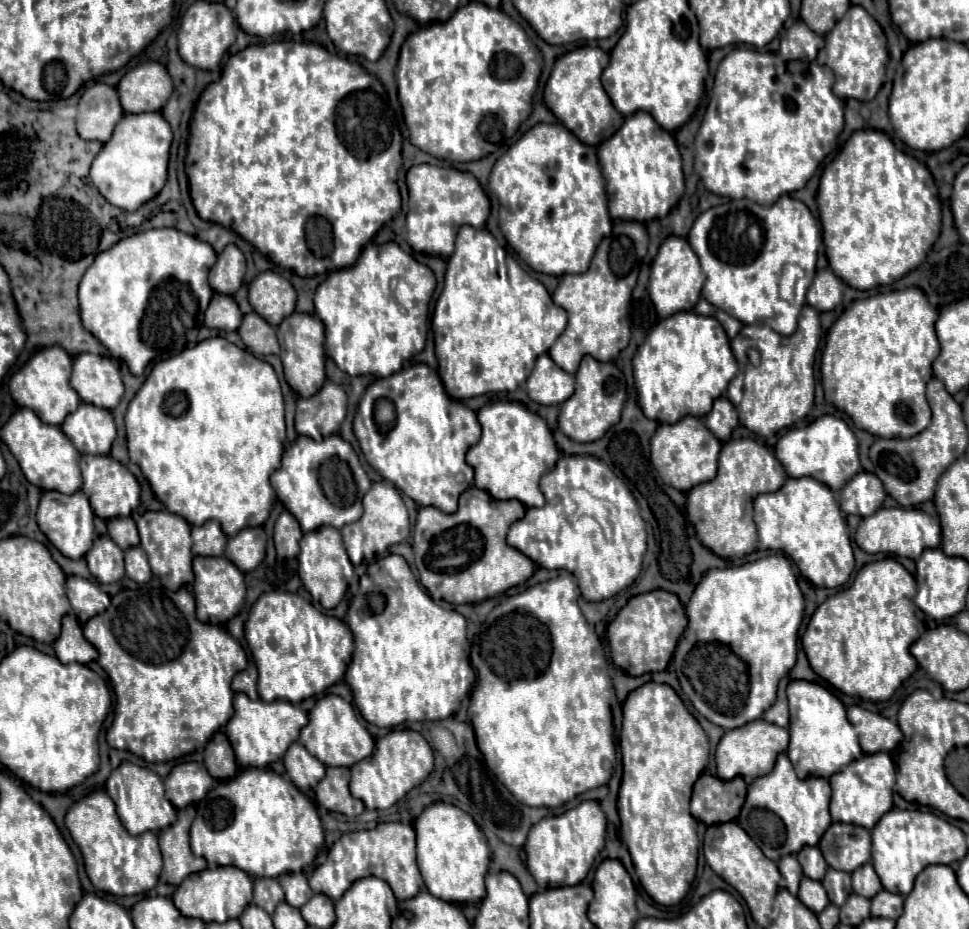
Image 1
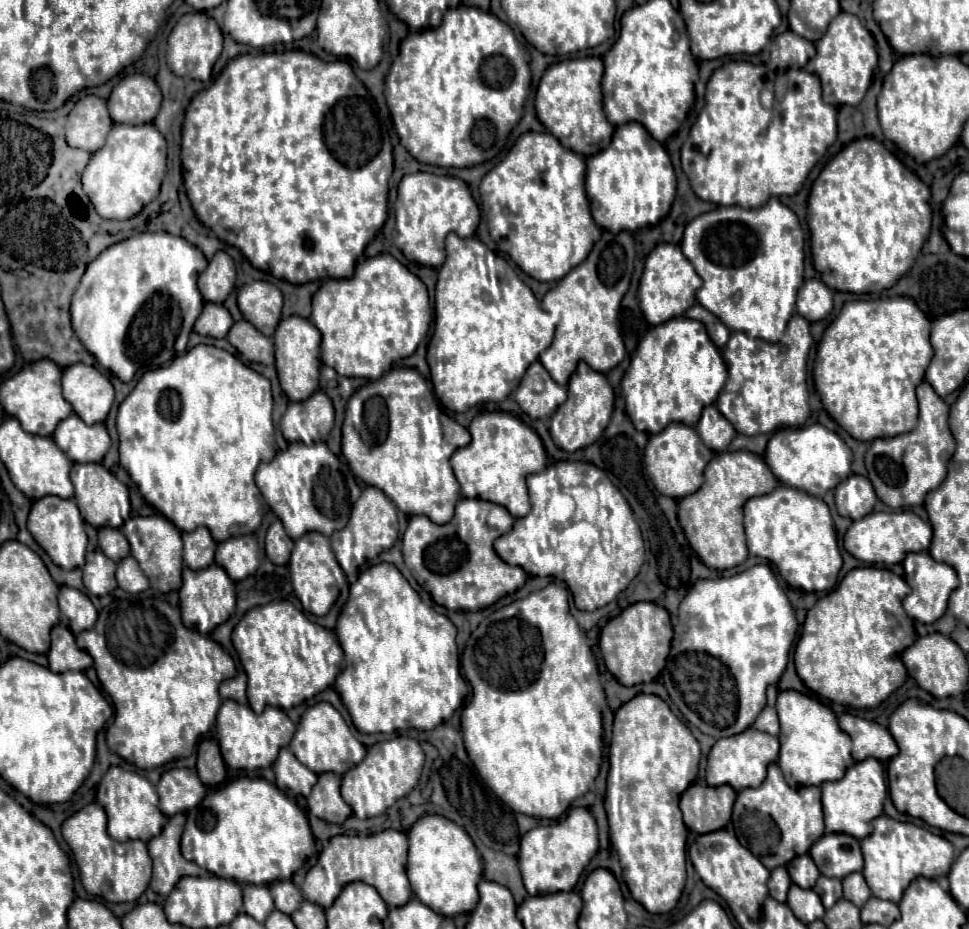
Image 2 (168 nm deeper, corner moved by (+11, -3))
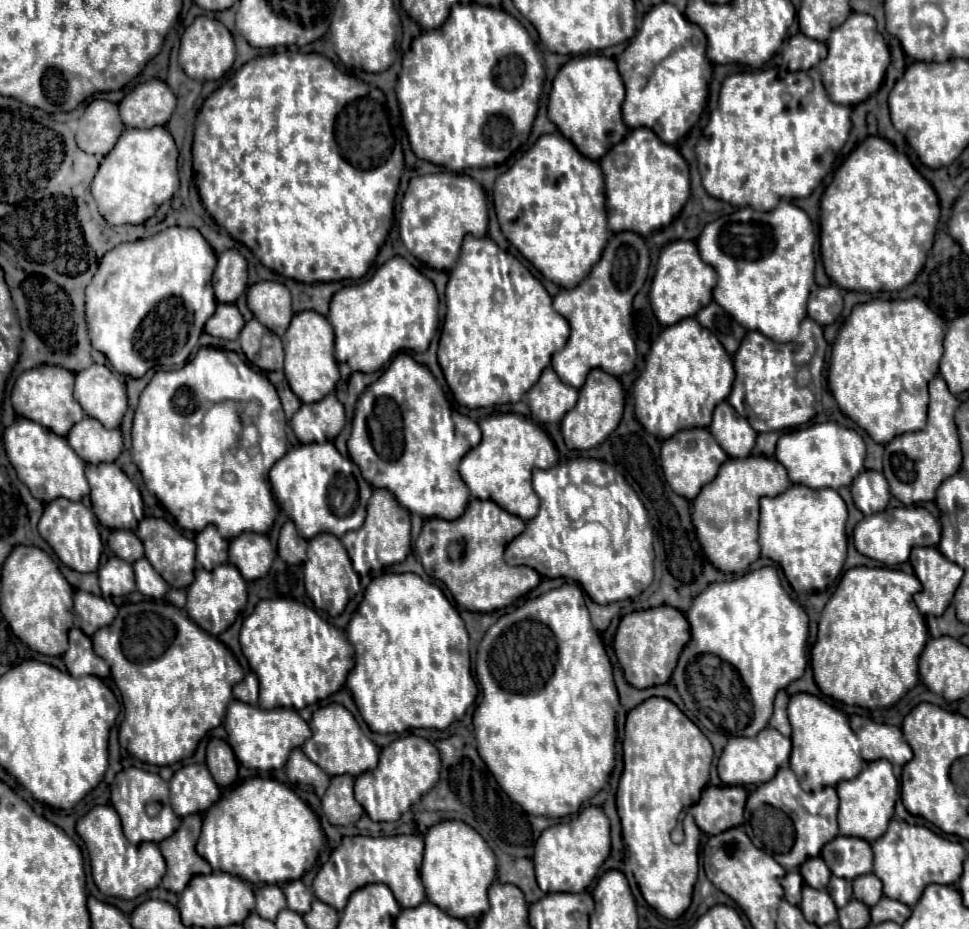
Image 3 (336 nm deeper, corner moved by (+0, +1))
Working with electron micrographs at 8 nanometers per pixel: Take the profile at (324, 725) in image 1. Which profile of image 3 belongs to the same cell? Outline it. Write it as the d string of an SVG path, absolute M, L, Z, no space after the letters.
M330 703L326 707L320 707L312 715L310 729L312 729L312 737L304 743L302 751L320 769L324 769L330 777L334 777L334 775L352 775L352 777L356 777L356 775L360 775L360 773L376 767L380 747L376 743L372 743L362 733L362 729L356 723L354 715L346 707L342 707L338 703Z

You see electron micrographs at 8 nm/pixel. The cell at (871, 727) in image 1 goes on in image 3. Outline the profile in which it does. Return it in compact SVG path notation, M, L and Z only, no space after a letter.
M860 715L850 717L850 727L858 735L864 761L888 759L892 765L904 765L912 759L910 745L904 741L898 727L876 723Z

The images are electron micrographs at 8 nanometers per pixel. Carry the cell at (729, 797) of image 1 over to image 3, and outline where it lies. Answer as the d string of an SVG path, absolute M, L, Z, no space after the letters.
M740 785L734 787L706 787L698 799L698 803L692 805L692 815L696 819L696 825L706 833L706 835L718 835L730 827L736 827L742 823L742 813L744 813L744 803L746 803L746 789Z

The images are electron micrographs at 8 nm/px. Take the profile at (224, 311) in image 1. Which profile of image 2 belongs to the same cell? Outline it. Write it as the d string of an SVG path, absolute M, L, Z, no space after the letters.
M205 303L203 313L195 323L195 331L199 335L209 335L213 339L223 339L233 325L229 311L217 303Z

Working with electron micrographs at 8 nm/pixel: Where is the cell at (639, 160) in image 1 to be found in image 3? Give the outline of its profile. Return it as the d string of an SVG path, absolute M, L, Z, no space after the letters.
M646 127L632 129L622 143L614 145L600 161L606 181L606 211L612 231L634 231L648 235L668 225L684 207L690 195L690 171L676 147L662 143Z

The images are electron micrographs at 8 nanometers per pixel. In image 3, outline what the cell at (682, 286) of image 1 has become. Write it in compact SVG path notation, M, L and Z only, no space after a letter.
M672 241L660 253L656 273L650 287L650 303L654 315L662 325L674 325L680 319L694 317L698 309L712 301L712 289L716 285L716 271L704 263L698 255L694 241Z

